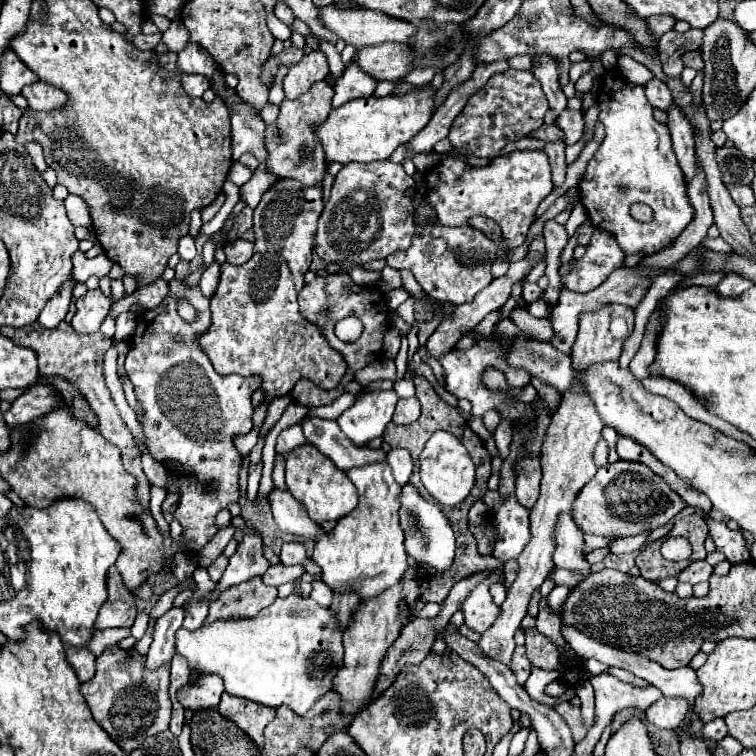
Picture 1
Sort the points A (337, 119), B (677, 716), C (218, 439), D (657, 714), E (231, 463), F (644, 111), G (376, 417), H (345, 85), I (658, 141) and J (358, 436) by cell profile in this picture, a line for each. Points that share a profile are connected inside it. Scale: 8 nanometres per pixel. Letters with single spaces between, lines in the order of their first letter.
A
B D
C E
F I
G J
H

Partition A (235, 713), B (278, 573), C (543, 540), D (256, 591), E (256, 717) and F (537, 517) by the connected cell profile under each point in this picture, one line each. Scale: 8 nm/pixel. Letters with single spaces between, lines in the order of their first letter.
A E
B
C F
D

